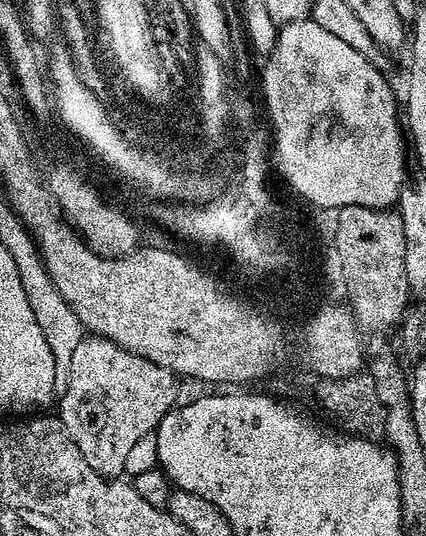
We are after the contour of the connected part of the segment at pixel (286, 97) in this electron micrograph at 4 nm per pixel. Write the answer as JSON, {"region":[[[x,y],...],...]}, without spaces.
{"region":[[[311,18],[294,20],[282,25],[275,38],[275,48],[272,52],[266,53],[264,60],[267,61],[263,64],[263,100],[267,103],[265,116],[269,121],[270,135],[273,137],[273,164],[278,175],[280,172],[287,179],[288,186],[297,195],[303,196],[299,198],[310,202],[319,210],[336,210],[343,207],[344,204],[390,209],[398,201],[399,191],[408,183],[407,158],[409,162],[409,152],[405,147],[405,128],[401,123],[401,108],[400,105],[399,108],[395,105],[395,92],[391,89],[390,82],[375,69],[377,67],[373,61],[349,46],[347,39],[337,38],[336,35],[329,34],[324,27],[319,26]]]}

